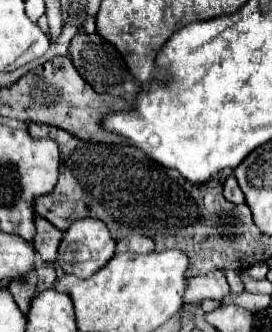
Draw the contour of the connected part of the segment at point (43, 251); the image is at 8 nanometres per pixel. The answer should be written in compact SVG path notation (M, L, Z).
M35 215L35 227L37 227L37 235L33 239L33 247L43 257L43 261L53 263L57 257L57 247L63 239L63 231L59 231L41 215Z

